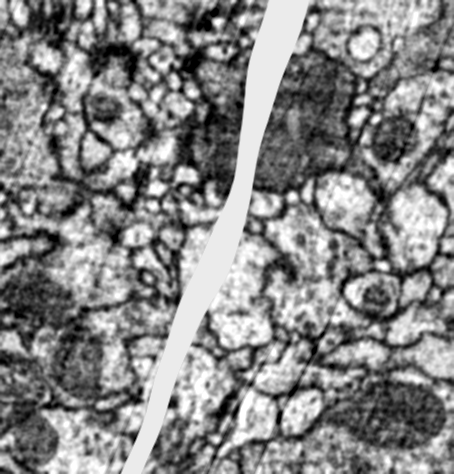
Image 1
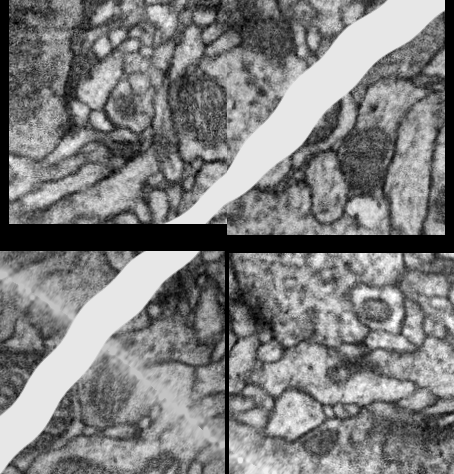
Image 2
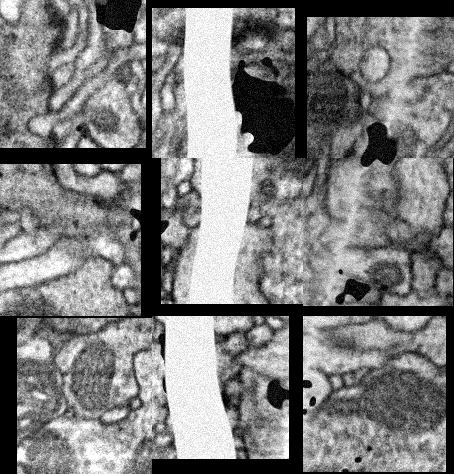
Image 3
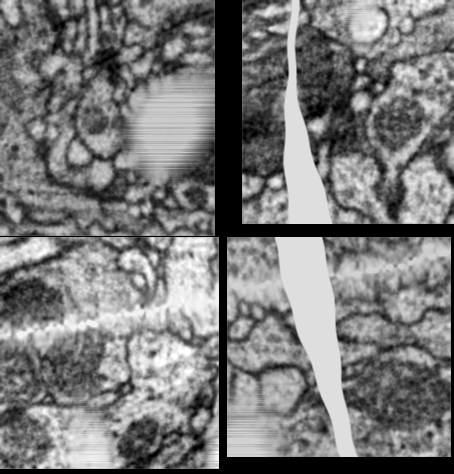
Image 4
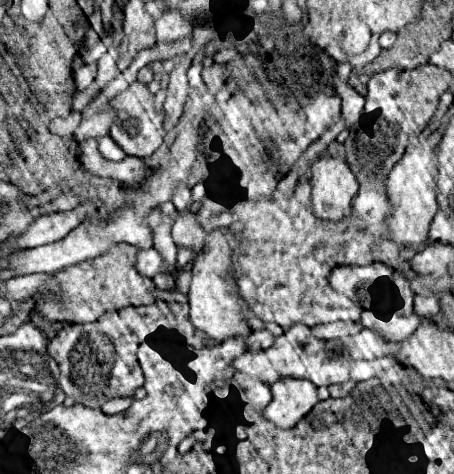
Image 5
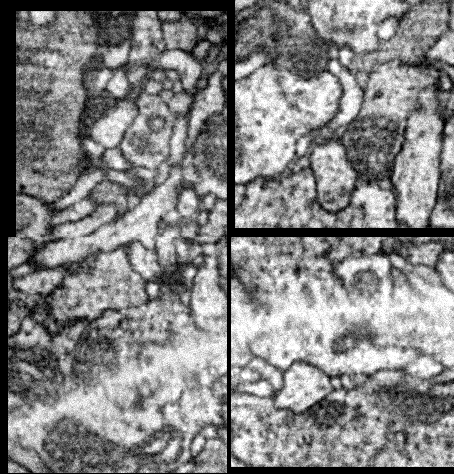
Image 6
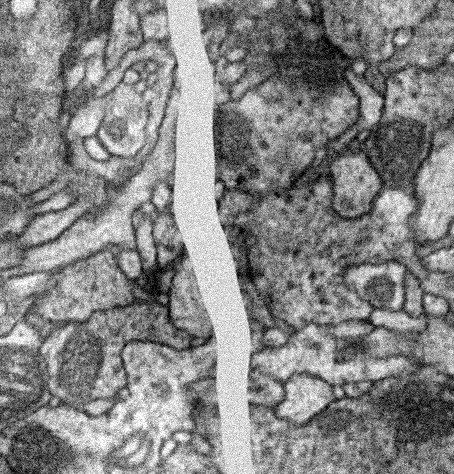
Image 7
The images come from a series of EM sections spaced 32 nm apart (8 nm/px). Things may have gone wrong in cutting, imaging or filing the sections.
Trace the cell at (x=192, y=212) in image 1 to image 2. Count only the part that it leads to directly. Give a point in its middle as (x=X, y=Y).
(x=289, y=273)

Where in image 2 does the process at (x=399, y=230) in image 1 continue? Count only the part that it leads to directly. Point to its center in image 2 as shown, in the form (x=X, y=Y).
(x=408, y=179)

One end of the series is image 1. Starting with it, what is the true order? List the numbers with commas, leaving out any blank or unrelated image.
1, 4, 3, 5, 7, 6, 2

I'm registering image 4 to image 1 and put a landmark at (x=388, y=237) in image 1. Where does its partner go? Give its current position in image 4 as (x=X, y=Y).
(x=395, y=219)

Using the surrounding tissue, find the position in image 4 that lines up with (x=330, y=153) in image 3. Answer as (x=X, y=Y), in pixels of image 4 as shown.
(x=321, y=114)

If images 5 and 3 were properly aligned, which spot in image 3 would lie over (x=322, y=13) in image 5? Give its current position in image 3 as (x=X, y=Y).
(x=348, y=38)

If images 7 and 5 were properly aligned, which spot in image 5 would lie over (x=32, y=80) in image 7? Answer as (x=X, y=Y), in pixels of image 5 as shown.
(x=43, y=79)

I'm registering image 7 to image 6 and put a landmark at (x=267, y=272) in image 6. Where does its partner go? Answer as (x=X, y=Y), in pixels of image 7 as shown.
(x=284, y=277)

